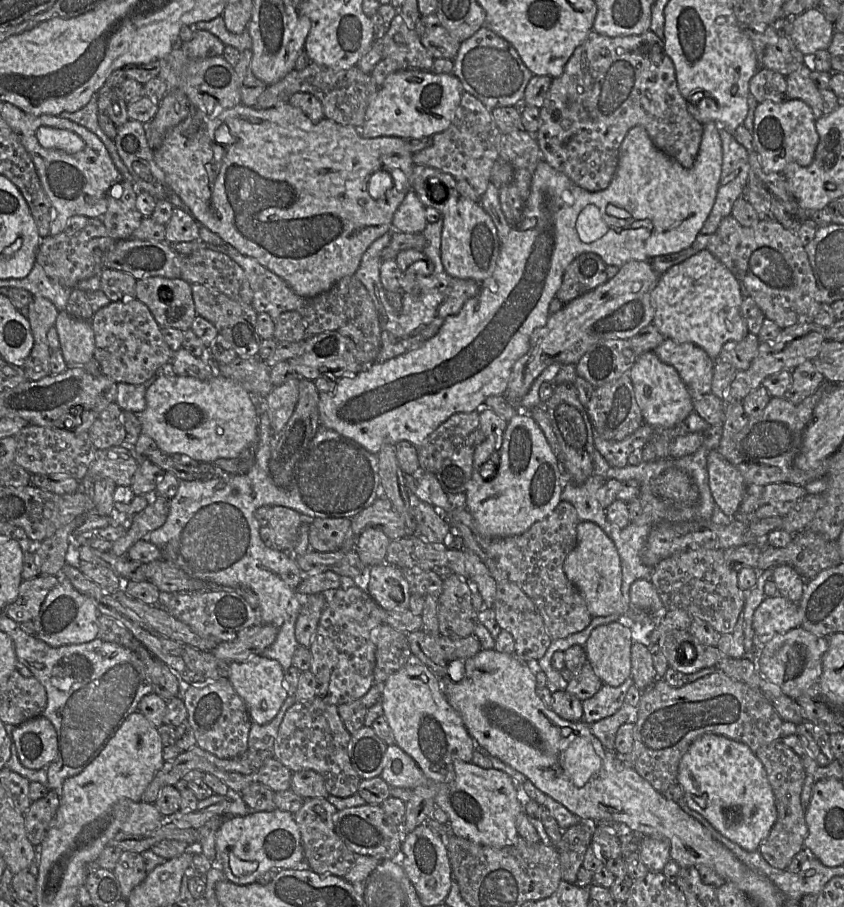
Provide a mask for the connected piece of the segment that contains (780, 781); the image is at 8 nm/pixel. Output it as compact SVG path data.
M780 740L761 746L754 753L765 768L777 810L777 819L769 835L760 843L758 851L771 866L787 869L793 857L803 850L808 834L805 811L801 802L806 771L800 758Z

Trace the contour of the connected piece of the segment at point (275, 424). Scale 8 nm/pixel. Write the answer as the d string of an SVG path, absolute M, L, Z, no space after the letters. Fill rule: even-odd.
M295 376L272 389L266 397L273 434L279 434L290 419L299 397L300 377Z

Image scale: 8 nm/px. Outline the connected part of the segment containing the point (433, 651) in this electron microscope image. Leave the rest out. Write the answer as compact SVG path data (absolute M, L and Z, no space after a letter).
M420 629L408 633L407 640L413 658L425 664L438 678L448 677L447 670L451 662L463 662L482 650L479 640L473 634L461 639L450 639Z

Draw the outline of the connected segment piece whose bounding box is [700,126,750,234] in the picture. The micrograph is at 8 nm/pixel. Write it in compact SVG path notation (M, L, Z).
M716 126L723 148L722 173L713 208L701 234L714 234L720 222L731 215L736 200L744 194L749 176L749 152L723 127Z

